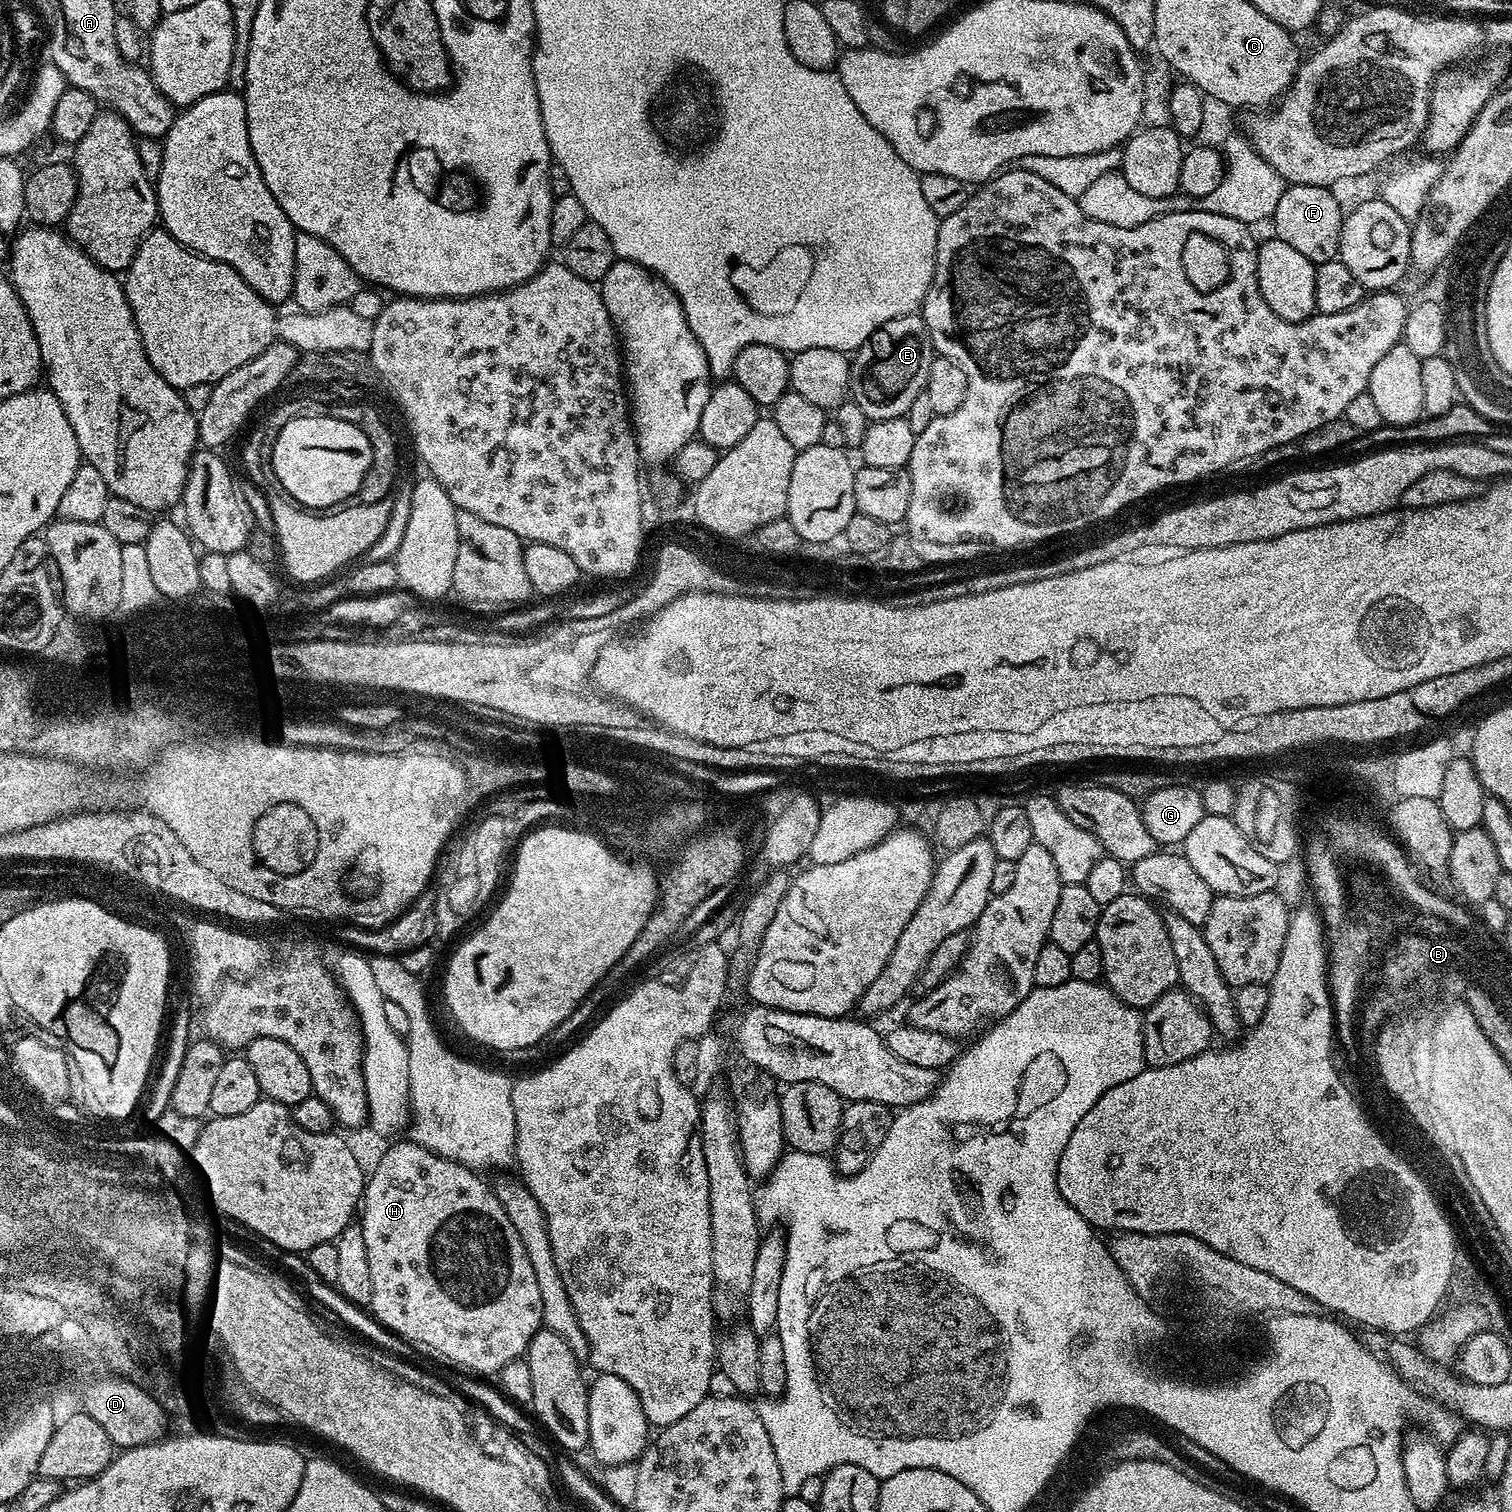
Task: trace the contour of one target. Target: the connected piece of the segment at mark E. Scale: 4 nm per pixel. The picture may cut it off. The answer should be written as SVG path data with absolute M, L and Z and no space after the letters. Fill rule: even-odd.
M923 315L894 318L878 326L851 357L851 399L862 406L869 421L907 416L914 398L924 392L933 355L932 339Z

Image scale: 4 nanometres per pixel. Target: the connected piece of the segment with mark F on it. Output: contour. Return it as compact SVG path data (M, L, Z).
M1287 185L1270 221L1275 239L1294 246L1298 254L1310 258L1315 265L1337 259L1346 212L1340 209L1340 200L1334 193L1332 188L1322 186Z

